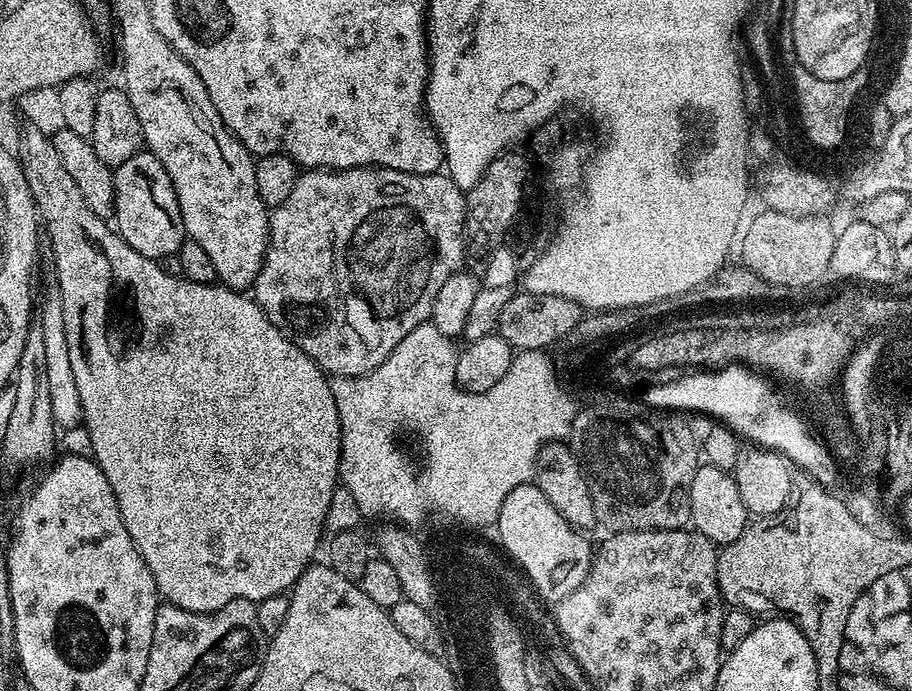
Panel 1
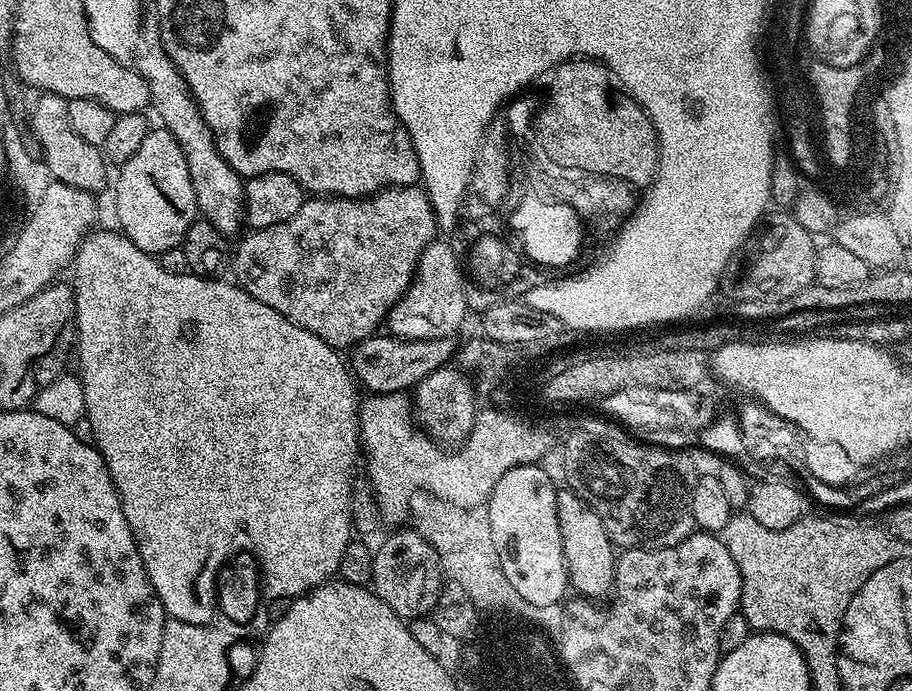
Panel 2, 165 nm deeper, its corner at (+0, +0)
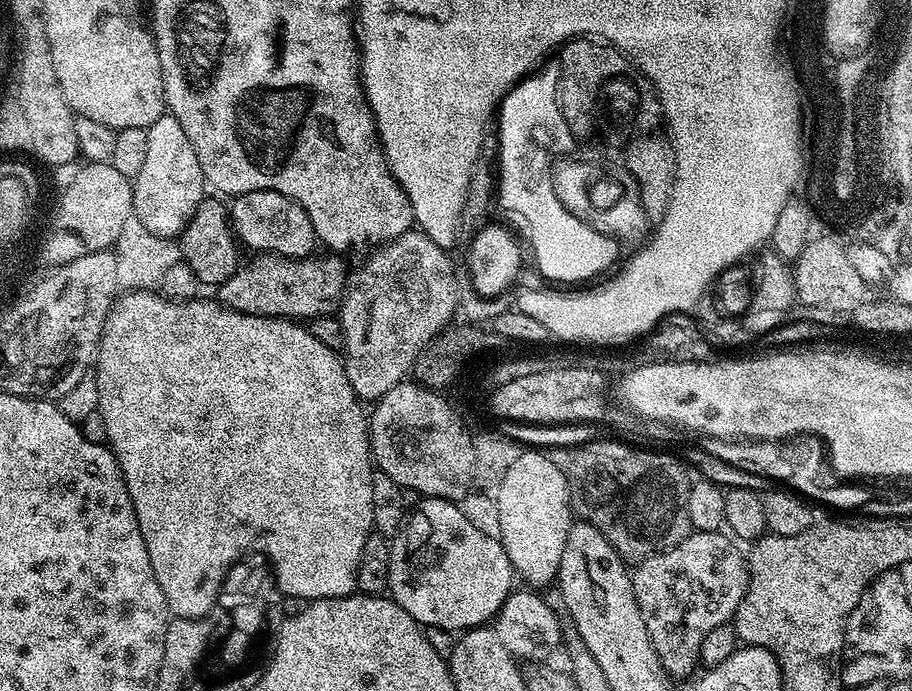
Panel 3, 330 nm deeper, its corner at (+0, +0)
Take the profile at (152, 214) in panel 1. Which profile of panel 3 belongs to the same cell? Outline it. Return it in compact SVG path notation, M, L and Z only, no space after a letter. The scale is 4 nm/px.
M167 114L158 117L148 128L146 138L146 159L142 170L132 180L132 211L139 227L145 228L158 237L176 238L183 232L194 210L206 199L206 181L202 174L202 166L198 166L198 154L194 154L194 146L190 146L190 138L186 138L182 126Z

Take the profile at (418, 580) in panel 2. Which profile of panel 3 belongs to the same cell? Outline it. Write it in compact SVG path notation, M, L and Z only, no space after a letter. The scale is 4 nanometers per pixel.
M428 498L423 501L421 508L416 508L407 513L400 529L396 531L396 535L390 540L390 578L388 579L387 591L390 593L391 599L395 600L398 606L402 606L402 610L406 610L406 614L410 614L410 618L414 618L424 628L444 628L453 634L463 633L470 628L479 628L482 624L487 624L495 617L496 611L504 605L504 600L508 597L509 592L513 591L514 573L512 563L506 554L506 550L501 546L499 539L495 535L478 530L478 526L474 526L464 515L463 507L459 503L450 500L438 500Z

